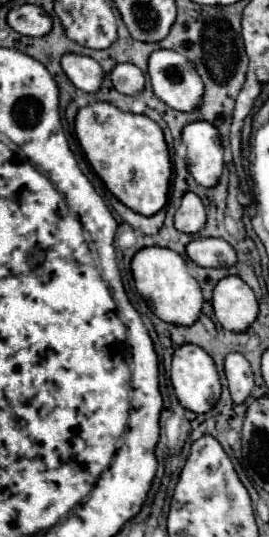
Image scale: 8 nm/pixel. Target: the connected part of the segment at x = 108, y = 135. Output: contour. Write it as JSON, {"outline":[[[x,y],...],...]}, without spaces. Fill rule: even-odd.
{"outline":[[[96,101],[78,109],[74,129],[92,169],[116,199],[146,217],[164,207],[172,165],[162,129],[150,117],[124,113],[108,101]]]}

